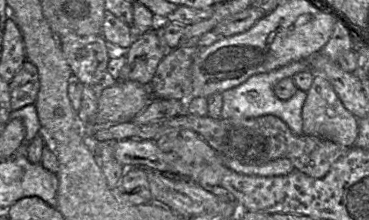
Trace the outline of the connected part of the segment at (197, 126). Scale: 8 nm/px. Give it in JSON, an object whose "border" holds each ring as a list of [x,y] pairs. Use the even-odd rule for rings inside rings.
{"border":[[[188,112],[176,117],[149,124],[137,124],[129,121],[114,124],[107,129],[92,133],[95,142],[132,139],[137,141],[157,141],[163,134],[176,129],[190,129],[200,135],[219,155],[229,157],[247,165],[263,165],[276,159],[289,159],[293,167],[312,178],[323,178],[332,164],[342,157],[348,148],[327,139],[310,135],[295,135],[284,121],[273,115],[254,118],[218,118],[200,117]]]}

